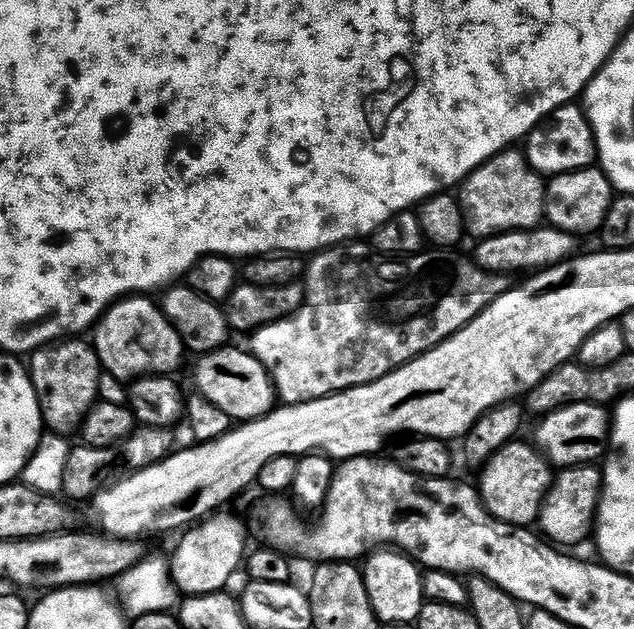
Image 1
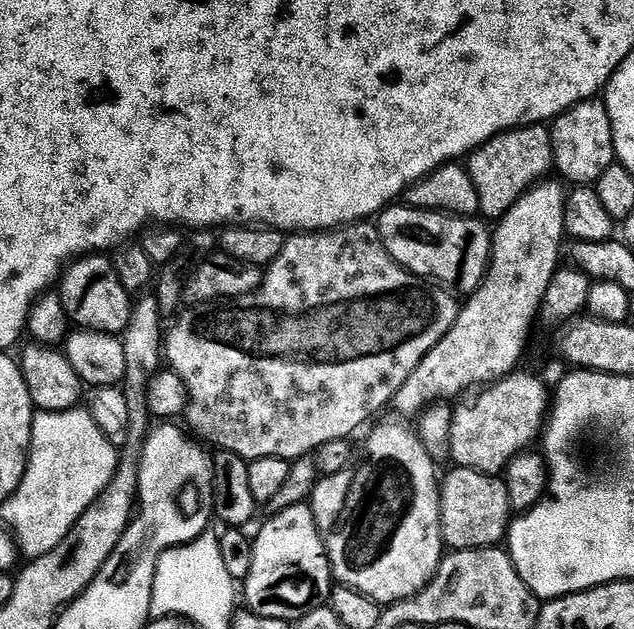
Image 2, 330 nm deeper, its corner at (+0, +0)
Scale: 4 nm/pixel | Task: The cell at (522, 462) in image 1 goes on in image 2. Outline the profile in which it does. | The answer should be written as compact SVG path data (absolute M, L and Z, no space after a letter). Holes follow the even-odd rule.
M456 466L453 469L440 485L440 518L445 545L452 550L499 545L507 537L514 516L507 483L499 475L473 468Z

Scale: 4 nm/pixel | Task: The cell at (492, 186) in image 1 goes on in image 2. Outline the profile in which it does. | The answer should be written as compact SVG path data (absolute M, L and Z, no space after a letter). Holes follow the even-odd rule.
M529 124L523 128L514 128L510 132L503 132L502 135L486 141L481 148L467 157L466 167L470 178L474 182L474 190L478 190L478 202L480 203L479 215L493 216L499 218L505 216L517 202L527 194L531 188L545 179L544 176L554 168L552 158L552 134L544 124Z

